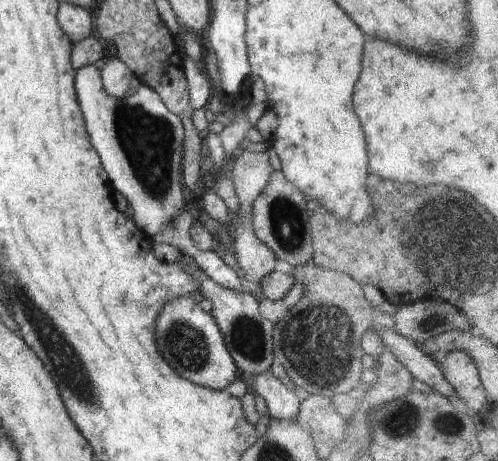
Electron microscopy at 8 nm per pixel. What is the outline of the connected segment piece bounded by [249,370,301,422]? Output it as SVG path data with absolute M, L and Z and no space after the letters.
M269 370L252 377L250 382L249 389L264 398L268 414L278 420L297 422L301 405L299 398L275 379Z

